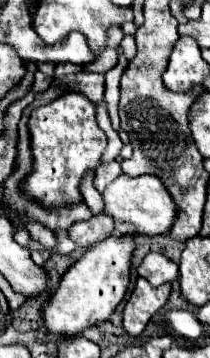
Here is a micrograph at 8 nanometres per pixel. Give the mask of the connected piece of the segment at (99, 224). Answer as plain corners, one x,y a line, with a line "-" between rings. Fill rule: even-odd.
96,214
86,222
76,222
70,230
68,236
72,242
76,242
82,248
88,248
104,238
108,238
114,232
114,220
104,214

